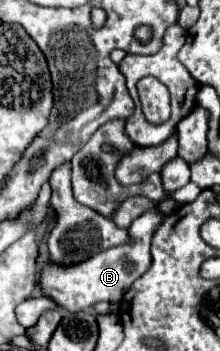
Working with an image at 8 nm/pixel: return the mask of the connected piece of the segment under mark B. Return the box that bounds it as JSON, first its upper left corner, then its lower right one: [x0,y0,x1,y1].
[39,204,165,312]

